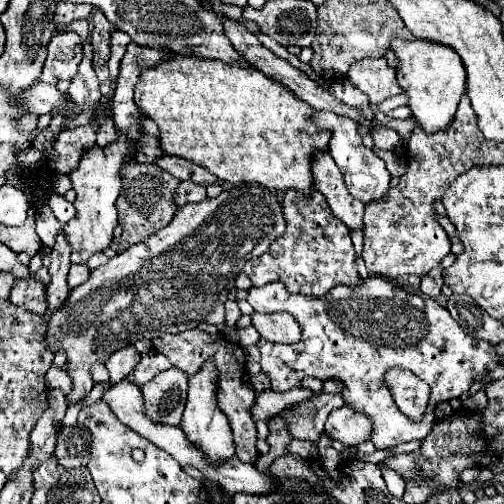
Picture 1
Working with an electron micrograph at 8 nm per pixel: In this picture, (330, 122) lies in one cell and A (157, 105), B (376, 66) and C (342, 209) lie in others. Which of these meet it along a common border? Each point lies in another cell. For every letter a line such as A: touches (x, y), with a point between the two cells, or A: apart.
A: touches (321, 127)
B: apart
C: touches (343, 178)

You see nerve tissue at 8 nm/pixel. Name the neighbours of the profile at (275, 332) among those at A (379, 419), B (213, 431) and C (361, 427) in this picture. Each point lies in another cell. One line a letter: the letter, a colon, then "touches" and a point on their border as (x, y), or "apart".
A: touches (293, 318)
B: apart
C: apart

